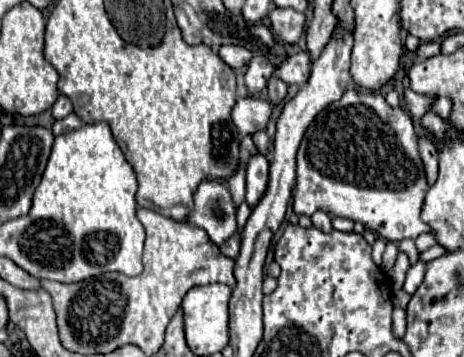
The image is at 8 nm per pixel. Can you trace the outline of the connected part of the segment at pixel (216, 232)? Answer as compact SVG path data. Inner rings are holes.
M216 180L202 182L194 194L194 210L188 222L206 230L218 246L236 234L236 208L226 184Z

